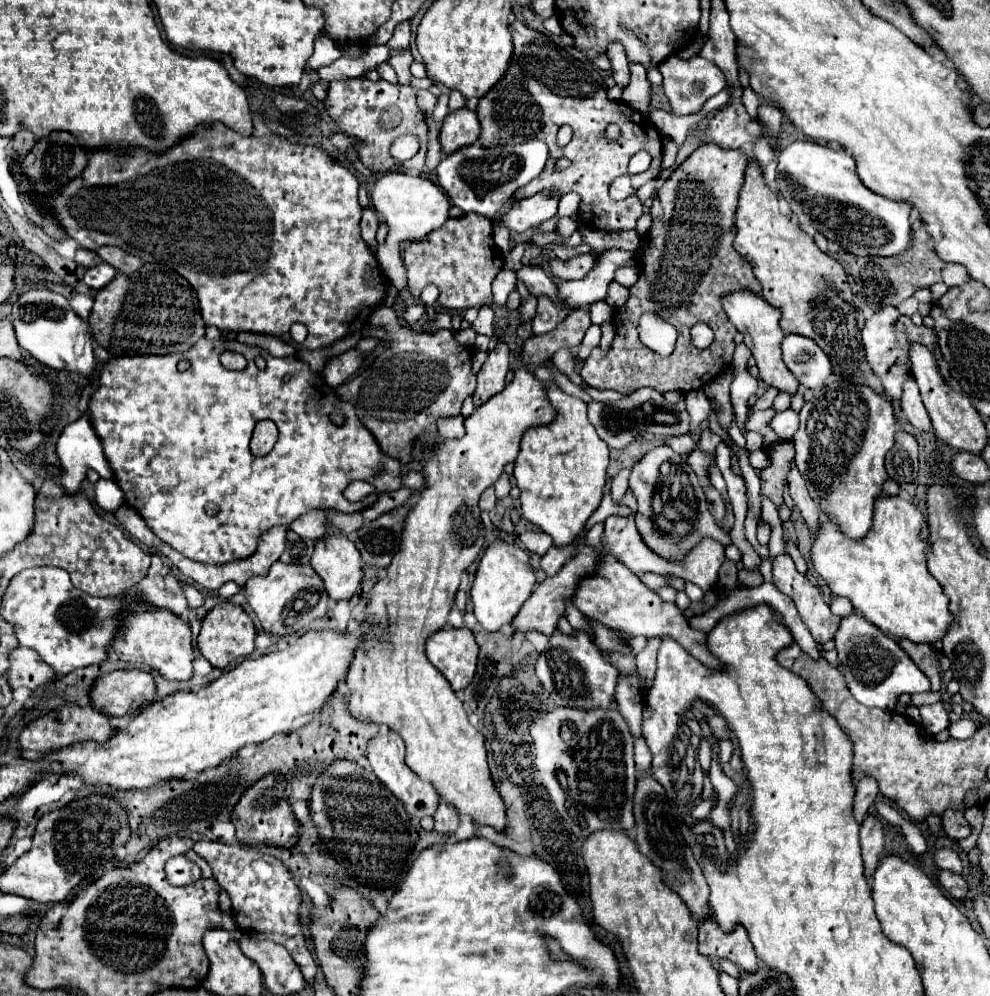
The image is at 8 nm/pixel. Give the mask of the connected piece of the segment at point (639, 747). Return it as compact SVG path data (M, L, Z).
M642 738L634 740L634 762L636 762L636 772L650 772L652 756L650 756L650 750Z

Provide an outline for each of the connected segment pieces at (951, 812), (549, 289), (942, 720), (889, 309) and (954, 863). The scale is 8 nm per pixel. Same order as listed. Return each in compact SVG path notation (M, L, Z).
M948 808L944 814L942 814L942 822L940 822L944 834L950 838L950 840L960 840L960 838L966 838L970 836L970 824L966 822L962 810L956 810L956 808Z
M522 266L516 276L520 280L524 280L526 288L530 294L534 296L550 296L550 298L556 298L556 284L548 278L548 274L540 268L540 266Z
M936 702L936 704L930 704L930 706L922 706L920 714L922 714L924 730L930 732L930 734L938 734L938 732L946 730L948 724L950 724L948 712L942 706L942 702Z
M884 306L880 308L862 328L862 342L864 342L864 350L866 350L866 360L868 364L872 366L874 374L882 380L886 392L894 398L894 400L900 400L902 398L902 384L904 380L910 376L910 346L916 342L916 344L922 344L926 346L928 350L932 350L934 358L936 358L936 364L940 368L940 374L946 382L950 382L950 372L948 372L948 364L946 360L942 358L940 350L936 348L936 334L932 328L928 326L916 326L908 316L902 316L894 306Z
M938 849L934 854L936 865L945 870L951 870L956 874L961 874L963 865L956 851L948 849Z

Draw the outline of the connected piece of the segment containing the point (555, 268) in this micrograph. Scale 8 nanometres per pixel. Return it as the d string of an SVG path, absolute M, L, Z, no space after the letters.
M582 254L582 256L570 258L570 260L552 258L550 260L550 272L558 280L580 280L592 268L594 258L596 258L594 254Z

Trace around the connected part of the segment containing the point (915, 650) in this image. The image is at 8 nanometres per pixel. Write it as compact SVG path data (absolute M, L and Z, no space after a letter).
M900 642L900 646L904 646L904 652L928 676L928 680L932 684L932 692L938 692L942 686L942 680L940 680L940 670L938 670L938 662L936 662L936 652L930 646L914 644L914 642Z

